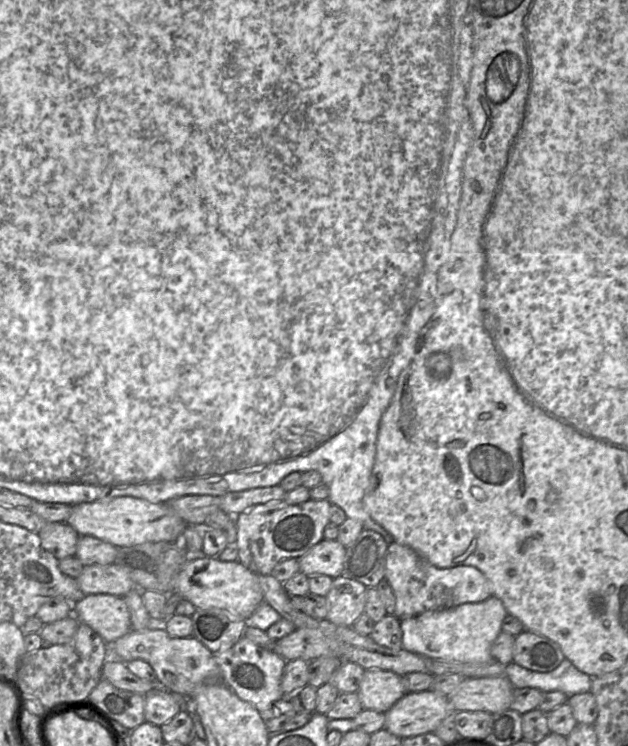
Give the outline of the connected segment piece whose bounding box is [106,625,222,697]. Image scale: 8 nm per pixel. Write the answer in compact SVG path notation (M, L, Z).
M163 625L143 630L130 630L126 635L106 644L106 661L118 657L122 662L143 660L150 664L156 680L173 693L190 697L195 688L202 684L221 683L221 671L215 655L195 637L175 638L170 636Z

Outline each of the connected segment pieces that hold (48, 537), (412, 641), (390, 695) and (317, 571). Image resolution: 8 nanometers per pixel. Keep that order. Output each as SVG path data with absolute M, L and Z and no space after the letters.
M48 522L37 534L41 546L58 560L75 555L80 535L66 522Z
M495 596L479 603L426 611L400 621L402 649L434 660L488 663L494 661L491 646L502 631L502 623L507 614L502 601Z
M379 669L365 670L357 694L363 710L387 712L407 693L402 676Z
M322 539L299 558L300 572L310 575L328 575L337 578L345 567L346 547L337 539Z

